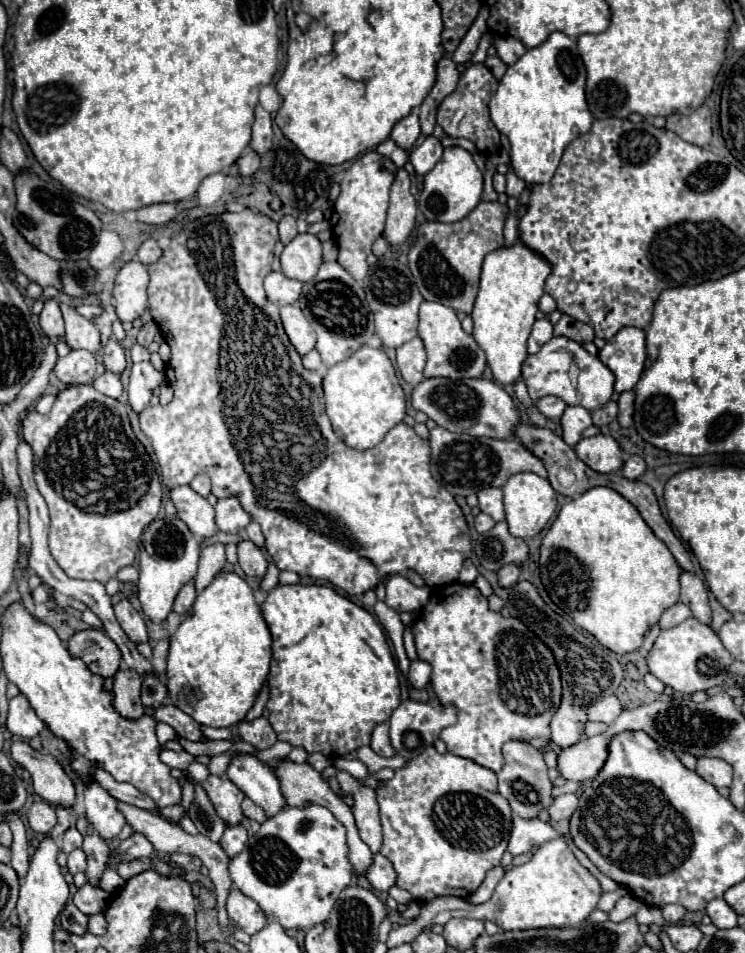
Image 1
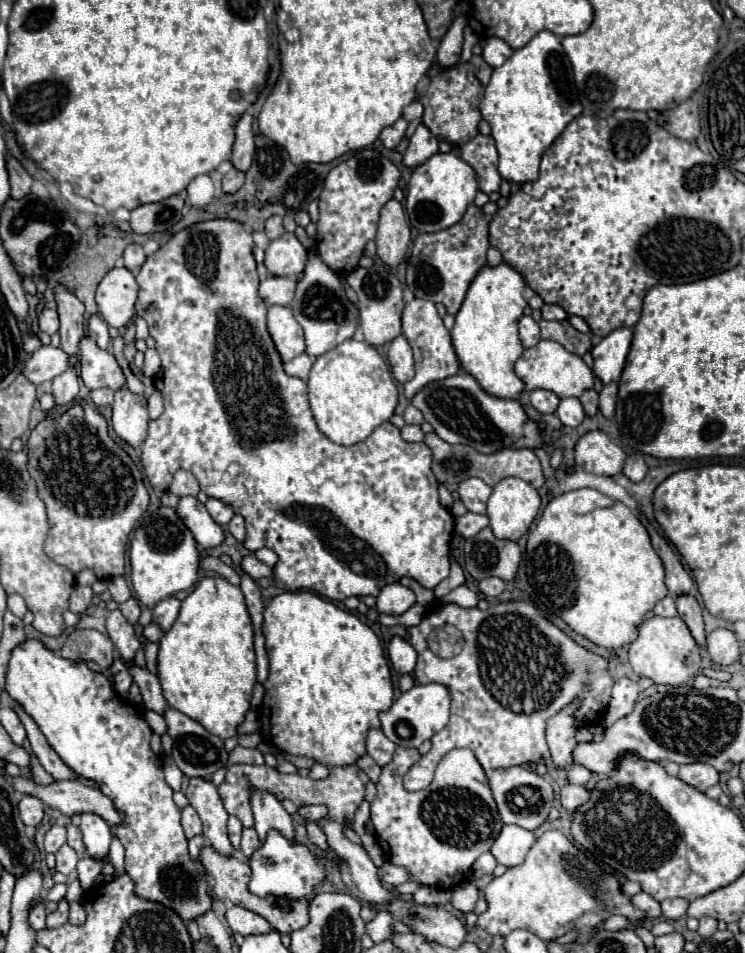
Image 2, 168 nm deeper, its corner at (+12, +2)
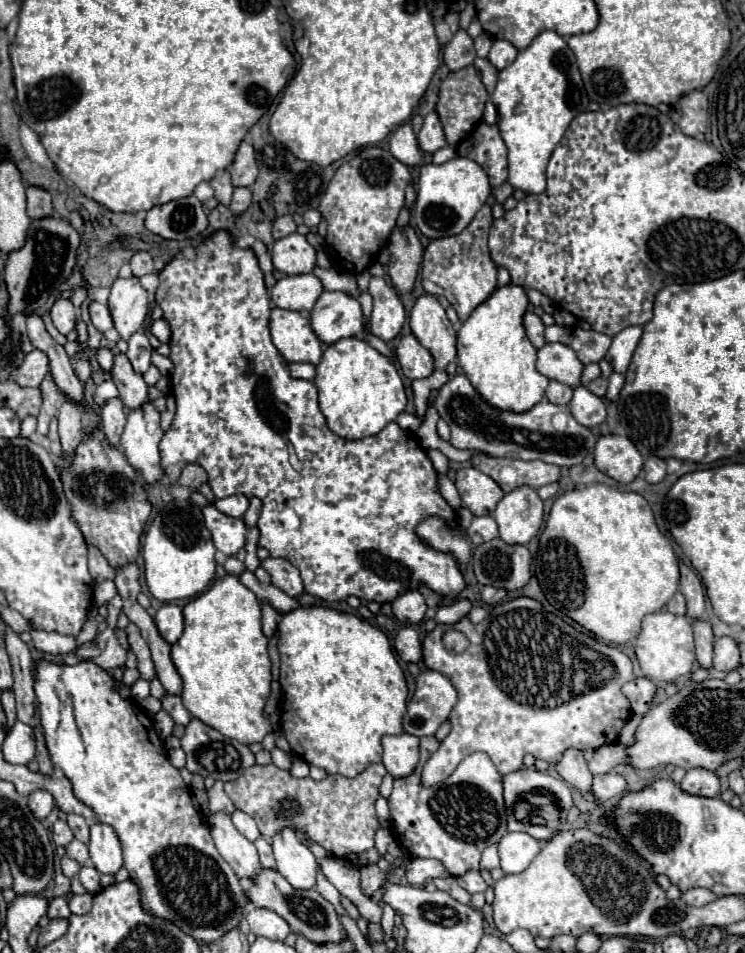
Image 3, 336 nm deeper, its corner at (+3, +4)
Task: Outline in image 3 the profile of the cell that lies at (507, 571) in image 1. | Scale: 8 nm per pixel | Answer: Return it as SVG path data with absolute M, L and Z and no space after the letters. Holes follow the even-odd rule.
M485 586L485 588L481 590L481 600L483 600L485 604L489 604L489 606L497 606L497 604L501 604L505 598L507 598L507 592L505 592L505 590L497 590L497 588L493 588L493 586Z

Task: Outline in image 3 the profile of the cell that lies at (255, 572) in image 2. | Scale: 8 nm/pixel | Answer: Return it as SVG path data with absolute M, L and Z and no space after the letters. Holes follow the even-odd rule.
M267 558L261 562L261 566L271 574L271 584L283 590L287 596L301 596L305 592L299 570L285 558Z

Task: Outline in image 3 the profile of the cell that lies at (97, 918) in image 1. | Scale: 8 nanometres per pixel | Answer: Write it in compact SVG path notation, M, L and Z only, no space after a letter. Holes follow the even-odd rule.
M87 892L83 896L73 896L69 900L69 908L73 914L87 914L91 910L91 902L93 902L93 896Z

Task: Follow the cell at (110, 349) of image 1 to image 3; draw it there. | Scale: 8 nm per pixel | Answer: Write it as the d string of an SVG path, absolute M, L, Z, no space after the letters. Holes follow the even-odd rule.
M91 302L91 304L89 304L89 316L91 316L93 326L95 326L99 332L105 332L105 330L113 328L113 318L111 318L109 308L107 308L105 304Z

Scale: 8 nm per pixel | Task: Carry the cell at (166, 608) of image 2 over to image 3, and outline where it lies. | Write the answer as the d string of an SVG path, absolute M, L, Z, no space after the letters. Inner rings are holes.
M165 604L157 610L157 616L155 616L155 624L157 624L157 630L161 634L161 638L169 644L175 644L181 634L183 634L183 614L181 614L181 608L177 604Z

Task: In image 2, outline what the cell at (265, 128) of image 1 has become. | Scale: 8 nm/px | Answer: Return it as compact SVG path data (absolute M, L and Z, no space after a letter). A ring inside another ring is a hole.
M246 112L242 114L238 126L236 126L236 142L234 142L234 150L232 150L232 164L240 170L248 170L256 144L254 144L254 132L252 132L252 122L254 118Z

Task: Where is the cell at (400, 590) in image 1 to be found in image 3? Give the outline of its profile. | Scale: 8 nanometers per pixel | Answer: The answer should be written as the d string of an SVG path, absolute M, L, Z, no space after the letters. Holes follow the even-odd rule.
M407 590L393 602L393 614L403 624L419 624L425 618L427 604L417 590Z

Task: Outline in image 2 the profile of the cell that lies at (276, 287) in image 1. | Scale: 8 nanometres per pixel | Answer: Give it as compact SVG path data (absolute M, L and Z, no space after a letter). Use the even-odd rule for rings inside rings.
M268 276L264 282L260 282L260 298L266 302L266 306L288 306L292 302L296 290L296 280L292 278L280 278L280 276Z

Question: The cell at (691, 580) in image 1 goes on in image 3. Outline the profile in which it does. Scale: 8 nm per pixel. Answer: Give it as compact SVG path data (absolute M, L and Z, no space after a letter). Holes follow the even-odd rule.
M693 620L693 634L695 634L695 654L701 668L711 670L711 658L713 658L713 630L709 622Z

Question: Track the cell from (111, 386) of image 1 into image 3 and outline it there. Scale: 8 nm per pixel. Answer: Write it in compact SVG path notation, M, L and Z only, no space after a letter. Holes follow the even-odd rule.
M113 398L105 404L105 408L101 410L101 420L103 420L103 434L109 440L109 446L119 448L119 438L121 432L125 428L125 420L127 418L127 410L125 406L121 406L119 398Z

